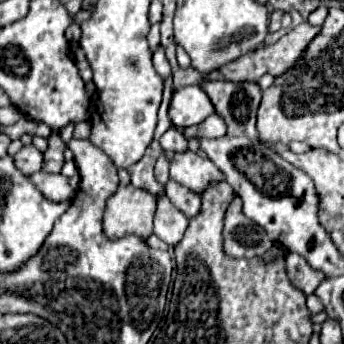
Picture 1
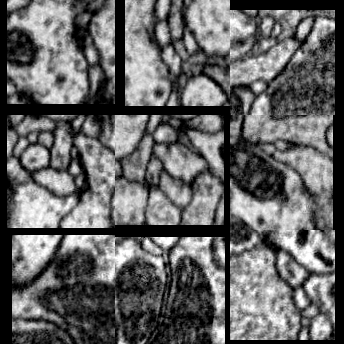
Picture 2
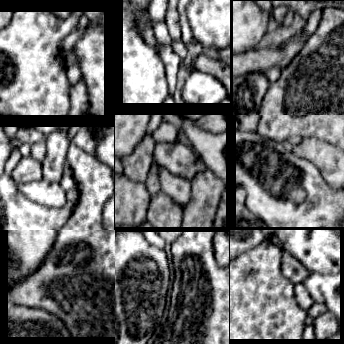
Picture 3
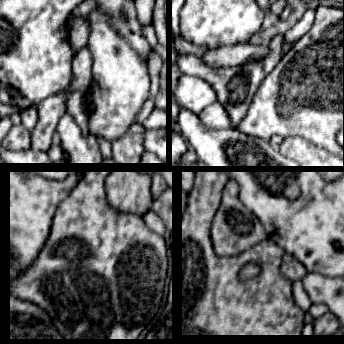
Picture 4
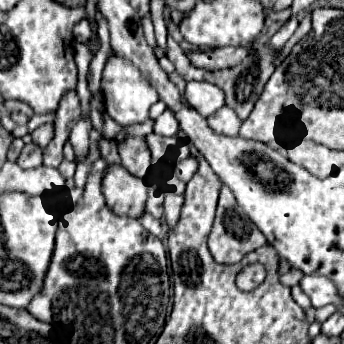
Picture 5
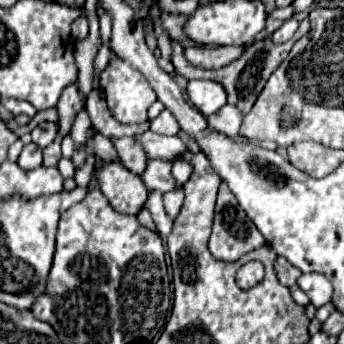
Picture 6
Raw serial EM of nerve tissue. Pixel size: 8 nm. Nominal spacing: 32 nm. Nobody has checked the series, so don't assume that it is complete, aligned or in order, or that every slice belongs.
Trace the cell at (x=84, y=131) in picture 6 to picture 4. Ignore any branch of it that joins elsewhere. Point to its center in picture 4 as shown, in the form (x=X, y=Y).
(x=102, y=274)

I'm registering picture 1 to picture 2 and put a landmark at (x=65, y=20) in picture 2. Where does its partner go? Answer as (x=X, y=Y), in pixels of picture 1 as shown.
(x=59, y=31)

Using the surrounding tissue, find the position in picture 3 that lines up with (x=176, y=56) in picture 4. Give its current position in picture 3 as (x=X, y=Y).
(x=187, y=52)

